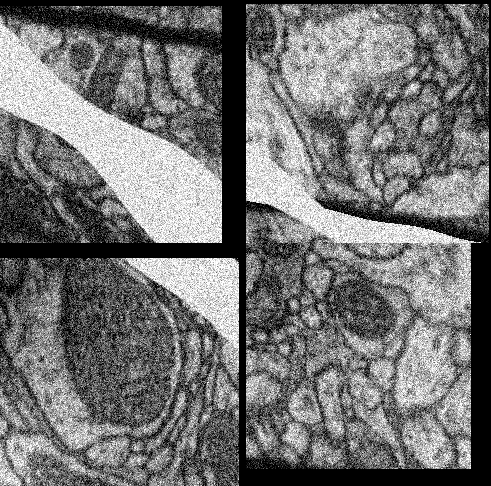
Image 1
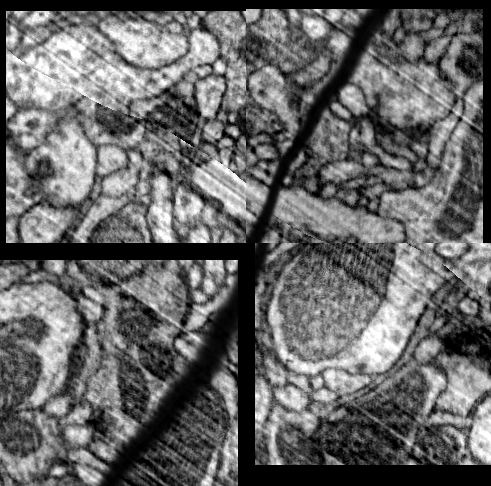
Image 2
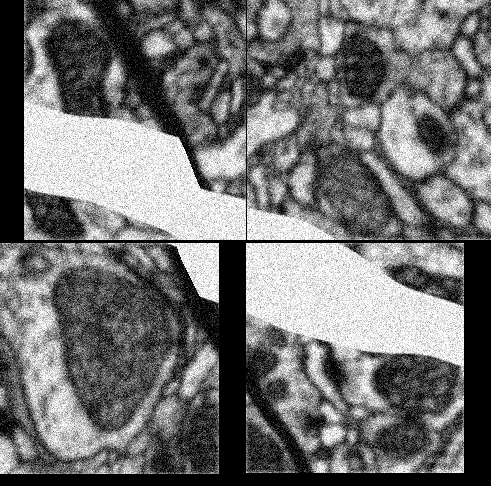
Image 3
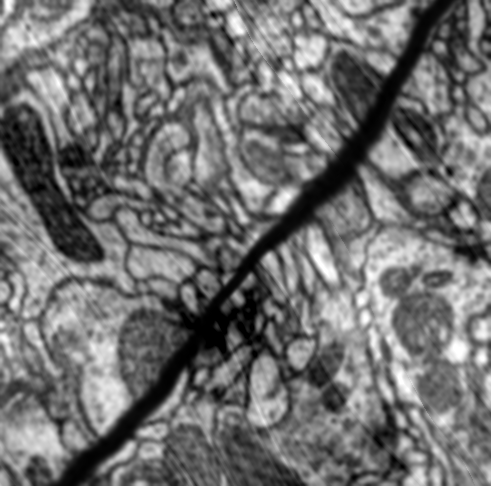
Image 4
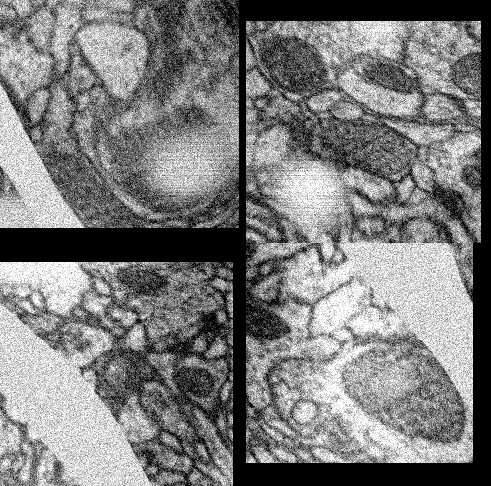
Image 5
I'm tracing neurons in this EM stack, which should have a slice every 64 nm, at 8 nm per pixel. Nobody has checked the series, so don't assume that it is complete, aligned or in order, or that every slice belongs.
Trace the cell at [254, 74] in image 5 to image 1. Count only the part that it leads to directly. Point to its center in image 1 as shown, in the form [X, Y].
[313, 320]

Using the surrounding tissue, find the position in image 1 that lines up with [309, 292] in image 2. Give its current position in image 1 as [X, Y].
[148, 345]

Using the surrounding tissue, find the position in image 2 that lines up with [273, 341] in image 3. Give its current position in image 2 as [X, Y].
[141, 327]

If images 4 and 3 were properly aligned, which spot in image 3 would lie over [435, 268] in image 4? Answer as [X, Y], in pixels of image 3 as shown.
[453, 275]

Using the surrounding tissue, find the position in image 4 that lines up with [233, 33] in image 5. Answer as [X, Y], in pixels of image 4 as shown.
[382, 454]

